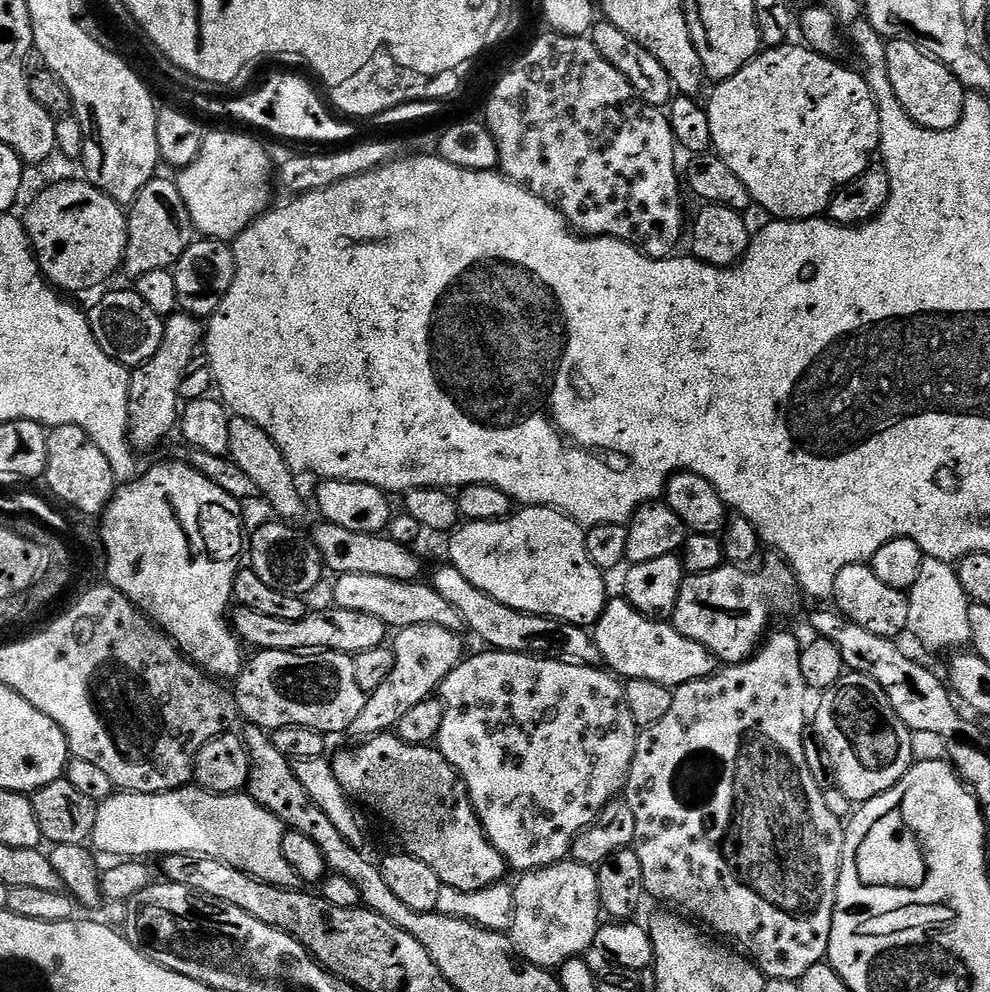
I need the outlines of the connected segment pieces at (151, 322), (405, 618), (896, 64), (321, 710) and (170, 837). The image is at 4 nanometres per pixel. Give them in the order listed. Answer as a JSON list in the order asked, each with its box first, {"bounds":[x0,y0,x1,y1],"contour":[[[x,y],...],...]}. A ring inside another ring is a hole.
[{"bounds":[86,290,164,366],"contour":[[[134,290],[128,292],[108,292],[92,309],[86,312],[90,322],[90,330],[106,350],[106,354],[111,360],[117,360],[119,364],[125,366],[135,366],[145,364],[154,354],[158,354],[158,346],[162,346],[164,337],[164,320]]]},{"bounds":[332,574,462,632],"contour":[[[346,574],[336,576],[332,584],[332,601],[335,607],[342,610],[354,610],[358,614],[370,614],[370,618],[378,618],[389,629],[399,630],[406,626],[446,626],[446,630],[460,632],[462,621],[458,610],[442,598],[432,588],[431,583],[414,580],[395,580],[394,578],[378,578],[378,574]]]},{"bounds":[886,40,964,132],"contour":[[[888,40],[887,46],[886,70],[890,74],[890,86],[894,86],[894,94],[908,118],[919,127],[935,132],[956,128],[964,117],[964,85],[954,78],[954,74],[950,74],[946,66],[942,66],[916,44],[905,40]]]},{"bounds":[234,650,366,734],"contour":[[[260,650],[247,661],[235,677],[234,695],[241,717],[259,728],[271,730],[282,726],[310,726],[331,734],[347,733],[354,718],[362,714],[366,693],[354,679],[354,662],[347,652],[283,652]]]},{"bounds":[90,786,298,888],"contour":[[[185,786],[173,792],[158,794],[117,791],[110,798],[99,801],[90,844],[97,853],[109,852],[110,855],[116,856],[112,858],[163,858],[179,852],[193,852],[218,858],[254,878],[279,888],[294,888],[298,884],[296,875],[290,862],[286,862],[282,854],[282,838],[285,831],[281,820],[254,803],[252,797],[247,794],[218,796],[215,792],[206,792],[199,786]]]}]

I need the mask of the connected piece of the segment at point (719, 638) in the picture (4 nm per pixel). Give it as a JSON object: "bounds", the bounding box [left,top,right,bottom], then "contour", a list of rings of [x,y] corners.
{"bounds":[670,558,798,665],"contour":[[[776,558],[771,559],[761,566],[760,572],[748,572],[752,570],[728,562],[724,567],[710,570],[706,574],[685,575],[682,590],[678,590],[678,602],[670,617],[672,627],[678,630],[678,634],[706,646],[706,650],[713,652],[717,661],[725,665],[740,664],[749,660],[751,656],[756,655],[769,631],[768,619],[779,612],[790,611],[792,603],[795,602],[796,596],[798,597],[796,575],[787,564]]]}

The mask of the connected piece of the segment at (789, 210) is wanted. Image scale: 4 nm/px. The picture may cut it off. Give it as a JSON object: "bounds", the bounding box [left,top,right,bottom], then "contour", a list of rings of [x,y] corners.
{"bounds":[706,42,880,220],"contour":[[[785,42],[779,48],[761,51],[750,63],[742,66],[742,70],[738,70],[738,74],[734,74],[728,80],[719,81],[713,87],[716,89],[713,90],[712,97],[706,100],[706,107],[710,118],[710,134],[715,155],[720,156],[722,162],[726,162],[726,166],[730,166],[730,170],[734,170],[734,174],[738,174],[738,178],[742,178],[742,186],[746,186],[753,201],[757,205],[761,204],[769,212],[769,217],[778,220],[810,220],[823,217],[827,213],[833,194],[843,184],[848,184],[863,172],[868,171],[880,146],[880,119],[870,86],[864,81],[863,75],[859,71],[851,72],[850,69],[835,64],[827,55],[813,52],[811,48],[801,46],[799,43],[797,43],[798,45],[792,43]]]}

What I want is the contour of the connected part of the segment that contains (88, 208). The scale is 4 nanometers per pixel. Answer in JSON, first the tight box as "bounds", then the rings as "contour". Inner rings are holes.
{"bounds":[22,179,128,294],"contour":[[[79,179],[50,185],[45,192],[38,193],[33,198],[32,205],[22,212],[24,228],[28,231],[28,240],[32,243],[32,250],[44,273],[44,279],[64,294],[88,292],[91,288],[106,283],[115,272],[119,273],[128,241],[128,217],[125,209],[117,200],[89,184],[87,179]]]}

